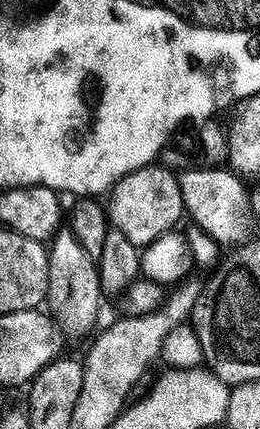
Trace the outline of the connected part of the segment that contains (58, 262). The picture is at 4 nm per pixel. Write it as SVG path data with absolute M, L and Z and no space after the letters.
M62 228L54 239L50 250L53 285L46 299L46 306L51 317L66 330L85 331L91 328L99 317L101 303L105 298L102 293L101 271L96 258L82 244L74 228Z

